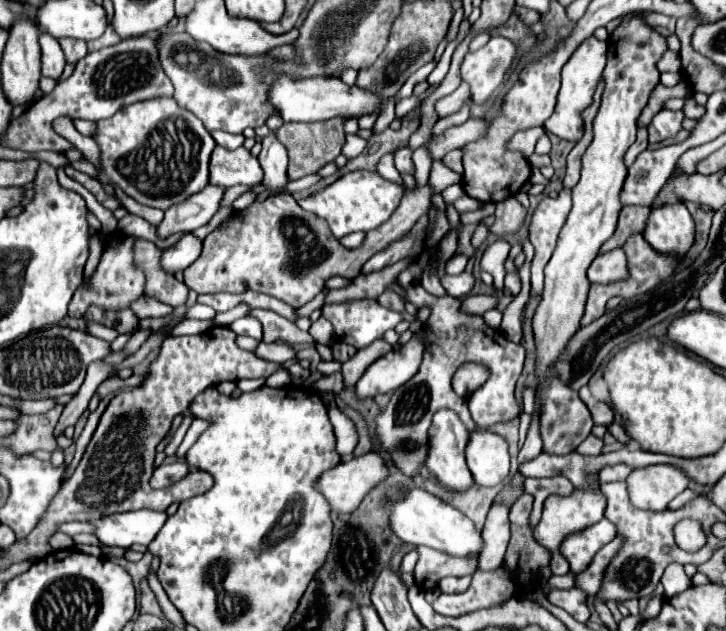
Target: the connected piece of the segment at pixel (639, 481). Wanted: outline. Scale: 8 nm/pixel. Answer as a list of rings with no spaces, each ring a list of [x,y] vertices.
[[[656,464],[632,470],[626,482],[630,500],[636,508],[666,510],[666,506],[688,488],[690,476],[682,468]]]

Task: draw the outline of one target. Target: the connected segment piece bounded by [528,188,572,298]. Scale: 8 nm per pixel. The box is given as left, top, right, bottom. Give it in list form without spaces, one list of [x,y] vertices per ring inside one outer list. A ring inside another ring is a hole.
[[[564,188],[558,198],[546,196],[538,208],[532,214],[528,230],[532,230],[532,244],[534,244],[534,258],[530,264],[530,296],[542,296],[542,284],[544,284],[544,266],[548,264],[556,240],[560,234],[560,228],[572,208],[570,188]]]

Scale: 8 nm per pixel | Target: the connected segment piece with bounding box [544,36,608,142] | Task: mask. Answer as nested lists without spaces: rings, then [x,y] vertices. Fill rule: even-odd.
[[[594,36],[586,38],[570,56],[570,60],[562,68],[562,88],[558,92],[558,102],[554,108],[554,114],[544,122],[544,128],[564,140],[578,142],[582,138],[582,112],[590,106],[594,88],[602,76],[602,70],[606,66],[606,42],[596,40]]]

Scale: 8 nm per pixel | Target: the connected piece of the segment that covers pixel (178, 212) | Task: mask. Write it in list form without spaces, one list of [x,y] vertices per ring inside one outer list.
[[[208,184],[202,192],[168,208],[164,220],[156,226],[158,238],[164,240],[176,232],[192,232],[202,224],[206,224],[220,208],[222,194],[224,194],[224,188],[216,188]]]

